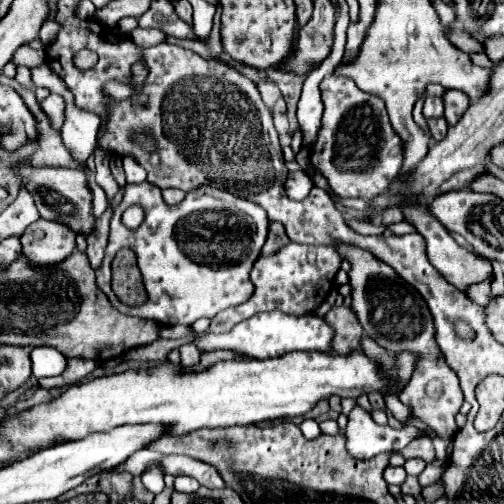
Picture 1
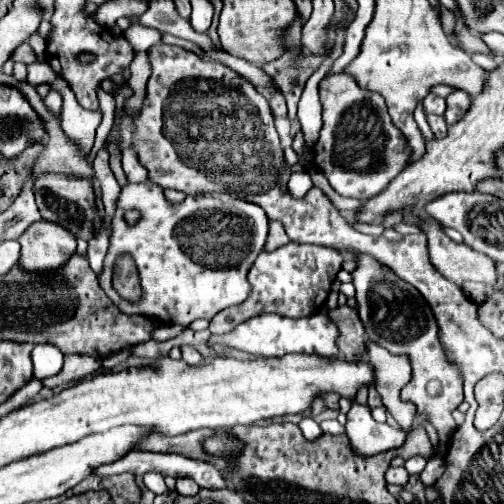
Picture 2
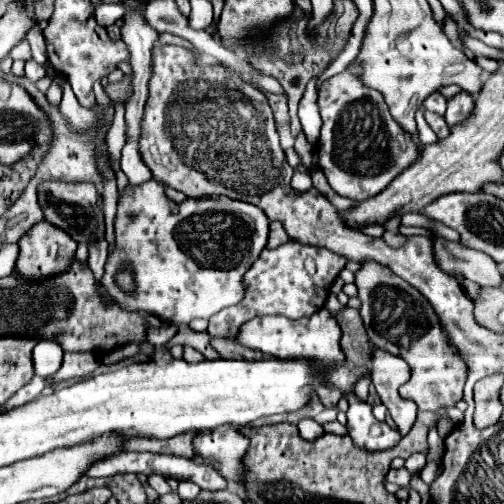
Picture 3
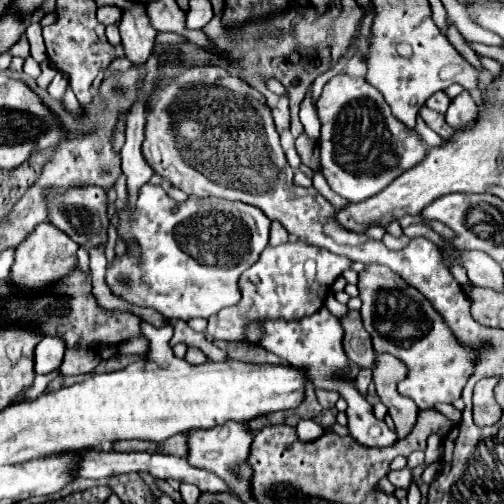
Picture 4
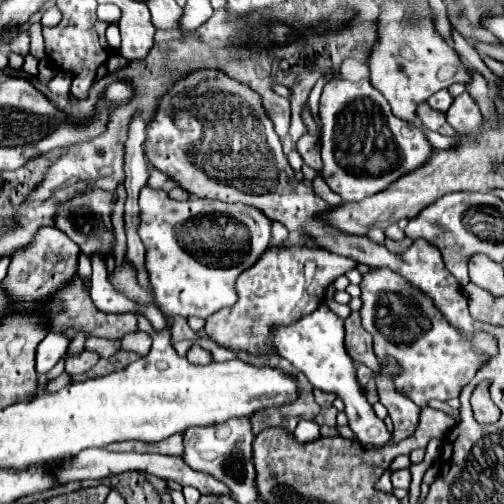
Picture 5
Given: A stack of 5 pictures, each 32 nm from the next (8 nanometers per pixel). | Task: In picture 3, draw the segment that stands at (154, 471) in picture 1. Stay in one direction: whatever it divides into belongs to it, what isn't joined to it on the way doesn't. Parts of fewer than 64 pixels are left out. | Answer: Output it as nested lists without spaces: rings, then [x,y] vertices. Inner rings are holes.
[[[150,474],[148,484],[150,484],[158,494],[170,494],[170,492],[172,492],[172,488],[170,488],[170,486],[168,486],[168,482],[166,482],[166,478],[162,478],[162,476]]]

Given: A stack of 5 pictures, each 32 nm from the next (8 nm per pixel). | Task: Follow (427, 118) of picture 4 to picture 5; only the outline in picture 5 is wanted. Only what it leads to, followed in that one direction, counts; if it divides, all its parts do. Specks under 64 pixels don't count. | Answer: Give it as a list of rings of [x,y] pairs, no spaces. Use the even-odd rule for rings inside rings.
[[[422,102],[416,110],[416,116],[420,120],[420,124],[428,130],[446,134],[446,136],[456,136],[456,132],[452,130],[452,126],[446,122],[446,114],[444,112],[436,112],[434,108],[430,108],[428,102]]]

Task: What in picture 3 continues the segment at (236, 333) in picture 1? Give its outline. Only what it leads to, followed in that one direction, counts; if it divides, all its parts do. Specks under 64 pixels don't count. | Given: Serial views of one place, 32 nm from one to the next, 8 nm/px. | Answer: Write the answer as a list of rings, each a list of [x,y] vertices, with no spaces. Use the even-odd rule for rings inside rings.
[[[322,308],[320,312],[314,312],[310,318],[300,320],[280,316],[254,318],[242,326],[240,334],[236,336],[236,342],[250,350],[260,350],[282,360],[286,358],[286,360],[316,360],[316,364],[344,364],[346,356],[340,348],[340,338],[342,330],[336,318],[326,308]]]

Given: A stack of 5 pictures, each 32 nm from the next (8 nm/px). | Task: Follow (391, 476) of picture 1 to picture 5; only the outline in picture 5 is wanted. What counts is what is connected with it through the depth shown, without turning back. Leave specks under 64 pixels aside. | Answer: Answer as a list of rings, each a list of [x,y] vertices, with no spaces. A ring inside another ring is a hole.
[[[396,470],[396,472],[392,472],[392,486],[408,490],[408,486],[410,486],[410,470]]]

